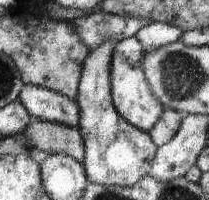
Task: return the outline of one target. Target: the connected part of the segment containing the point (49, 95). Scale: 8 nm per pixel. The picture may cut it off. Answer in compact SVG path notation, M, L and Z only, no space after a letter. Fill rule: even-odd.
M25 85L20 99L32 117L74 129L81 126L82 115L77 101L62 93L36 85Z

